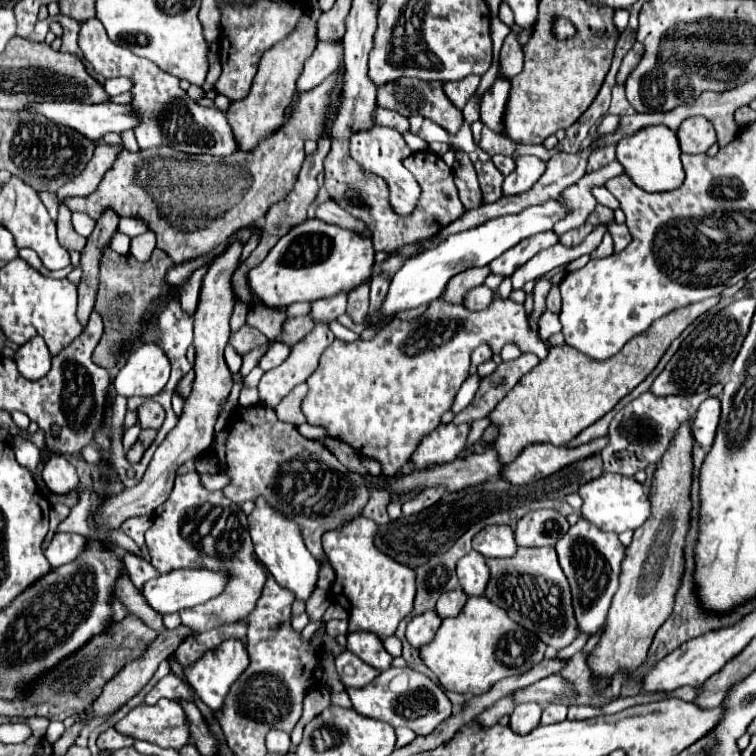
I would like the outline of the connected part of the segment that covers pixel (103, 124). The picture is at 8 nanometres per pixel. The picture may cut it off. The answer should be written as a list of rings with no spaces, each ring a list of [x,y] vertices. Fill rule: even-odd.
[[[46,102],[42,106],[34,104],[28,110],[38,112],[46,118],[50,118],[52,122],[60,122],[62,126],[70,126],[74,130],[78,130],[80,134],[86,134],[86,138],[98,142],[104,134],[108,132],[126,132],[126,130],[134,130],[140,124],[140,114],[130,106],[130,104],[114,104],[114,102],[104,102],[104,104],[78,104],[78,102]]]

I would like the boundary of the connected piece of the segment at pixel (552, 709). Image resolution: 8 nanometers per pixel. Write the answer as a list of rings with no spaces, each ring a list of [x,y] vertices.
[[[548,704],[542,710],[542,724],[554,724],[566,720],[566,706],[564,704]]]

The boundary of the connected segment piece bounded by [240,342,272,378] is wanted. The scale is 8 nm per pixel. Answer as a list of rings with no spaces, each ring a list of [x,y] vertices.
[[[268,342],[266,346],[260,346],[258,350],[252,350],[252,352],[248,352],[246,356],[244,356],[244,364],[242,364],[242,368],[240,368],[240,376],[244,378],[244,376],[248,376],[248,372],[258,364],[258,360],[260,360],[260,356],[268,350],[268,346],[270,346],[272,342]]]

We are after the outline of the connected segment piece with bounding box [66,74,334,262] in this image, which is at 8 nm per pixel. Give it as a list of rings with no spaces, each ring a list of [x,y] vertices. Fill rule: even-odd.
[[[334,74],[332,78],[326,78],[322,86],[310,90],[310,94],[302,94],[302,98],[298,98],[298,102],[292,106],[290,118],[272,136],[260,140],[258,146],[250,152],[240,150],[238,154],[218,158],[202,154],[194,156],[166,146],[138,152],[128,152],[124,148],[112,168],[104,174],[96,192],[86,198],[68,198],[66,206],[72,212],[84,212],[94,220],[100,218],[106,208],[112,208],[118,216],[142,218],[148,224],[148,230],[156,234],[158,248],[164,250],[174,262],[196,258],[208,248],[214,248],[216,242],[224,242],[228,234],[236,234],[238,230],[246,228],[246,224],[250,226],[252,222],[264,218],[272,204],[288,196],[288,192],[294,188],[294,182],[298,180],[298,172],[304,162],[304,140],[318,140],[318,134],[322,134],[326,128],[326,94],[330,94],[330,86],[334,86]]]

